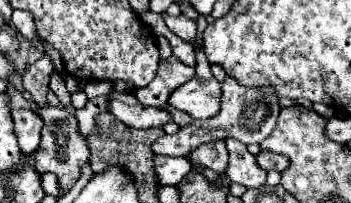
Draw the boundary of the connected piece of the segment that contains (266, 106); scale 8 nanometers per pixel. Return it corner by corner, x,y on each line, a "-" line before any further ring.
231,76
225,78
223,88
221,88
221,110
217,116
191,122
183,126
177,134
173,136
161,136
153,142
153,154
165,154
165,156
189,156
197,146
213,140
227,140
235,138
243,144
259,144
263,138
273,132
273,126
279,116
279,102
277,96
271,88
245,88
239,82
235,82

